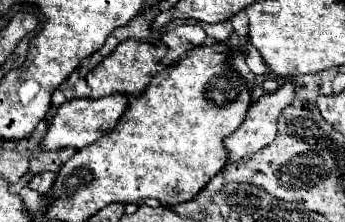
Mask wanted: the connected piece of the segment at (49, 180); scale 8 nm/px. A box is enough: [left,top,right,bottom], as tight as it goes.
[29,171,55,195]

